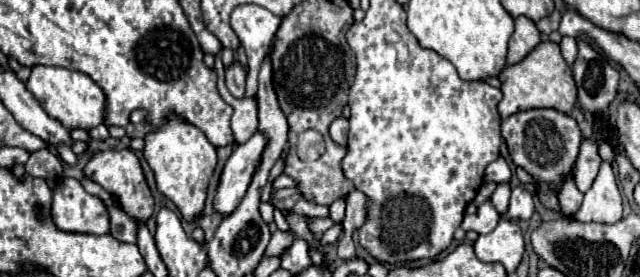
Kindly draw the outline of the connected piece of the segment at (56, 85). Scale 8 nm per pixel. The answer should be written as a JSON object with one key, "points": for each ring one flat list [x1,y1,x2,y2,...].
{"points":[[36,65,32,67,26,87,46,113,58,119,68,129,92,129,104,121,104,93,86,73,66,67]]}

